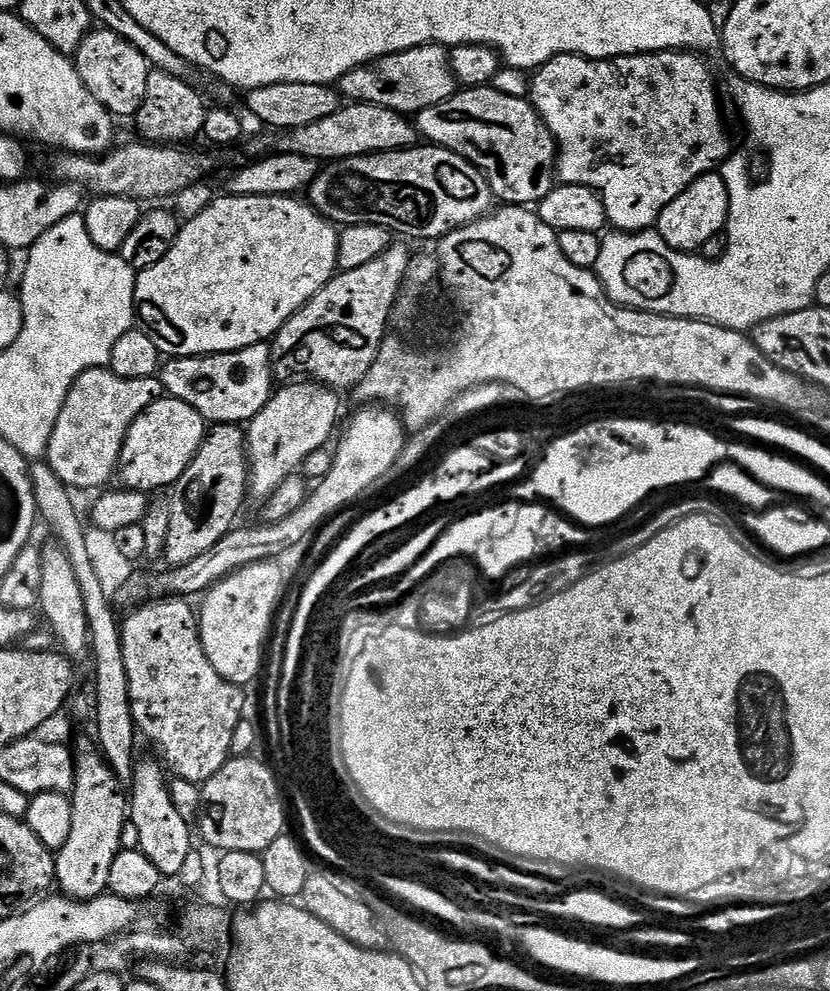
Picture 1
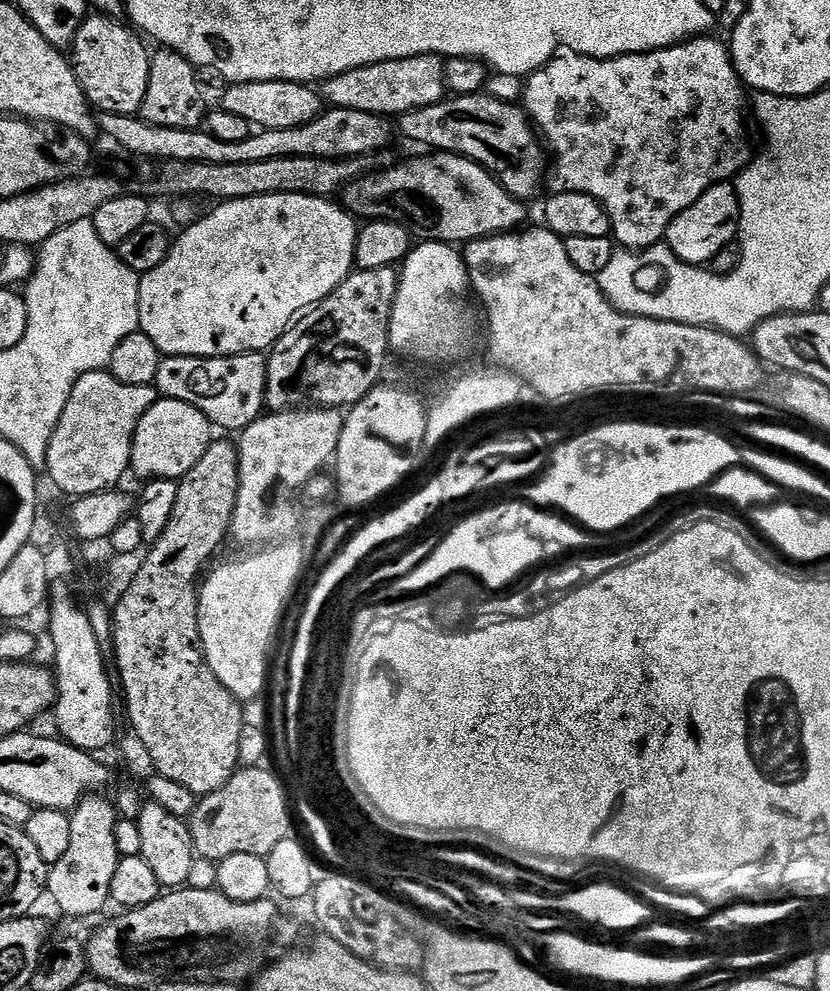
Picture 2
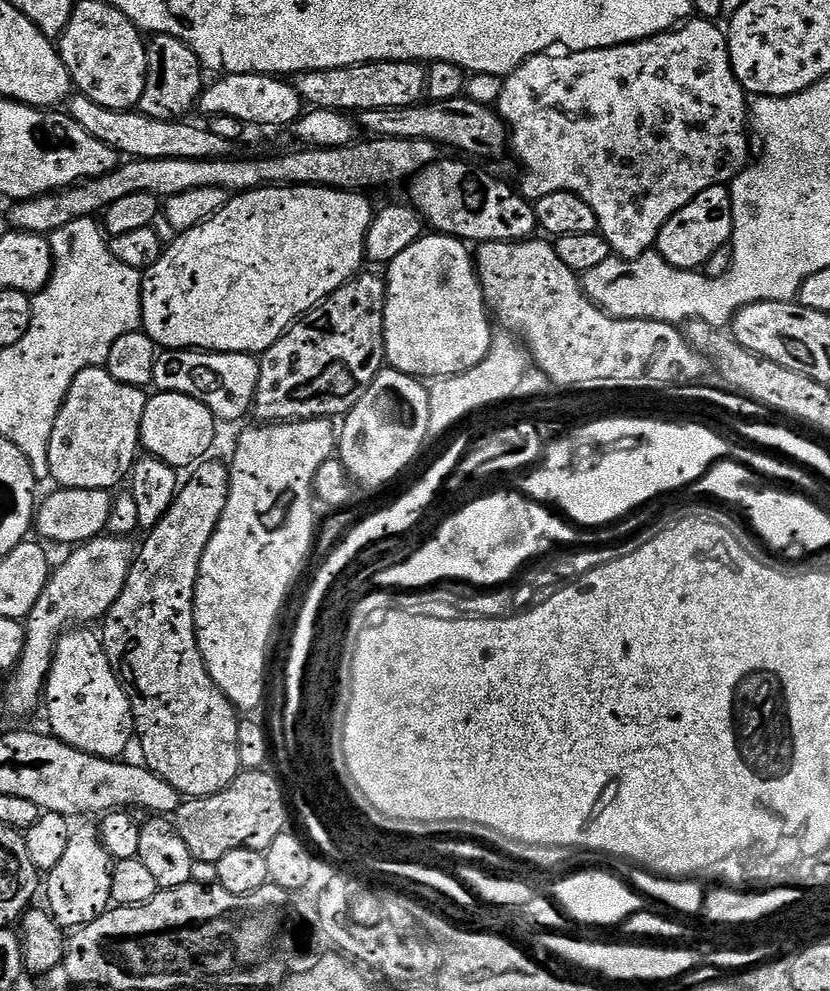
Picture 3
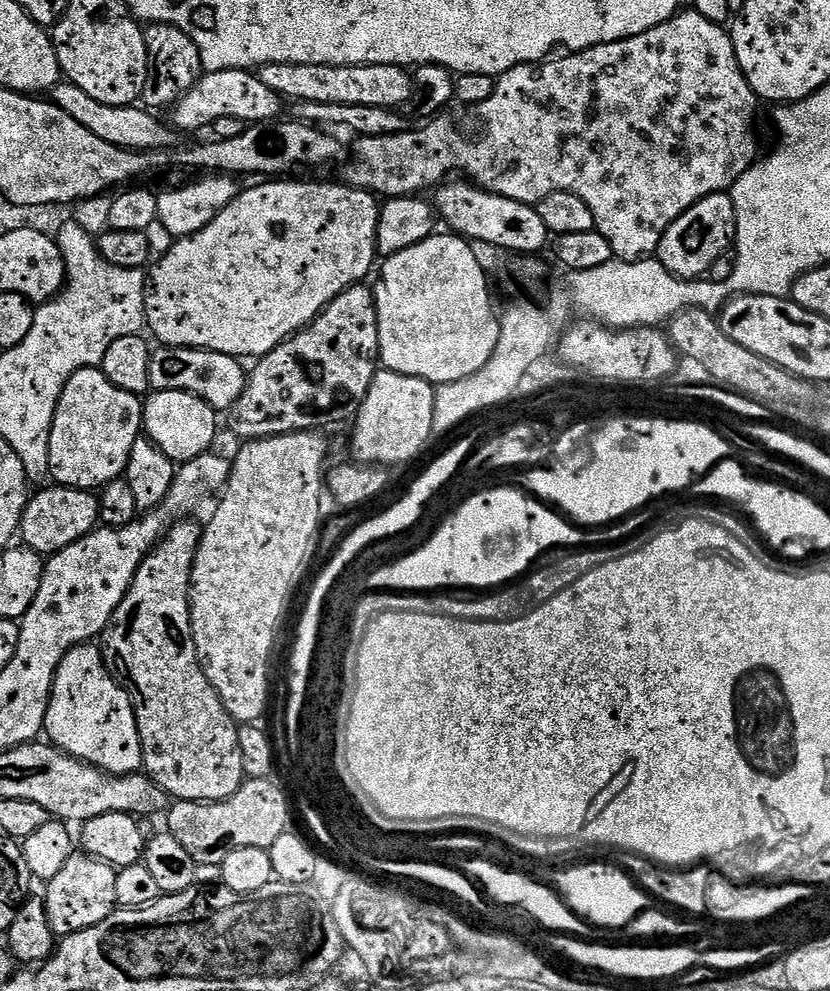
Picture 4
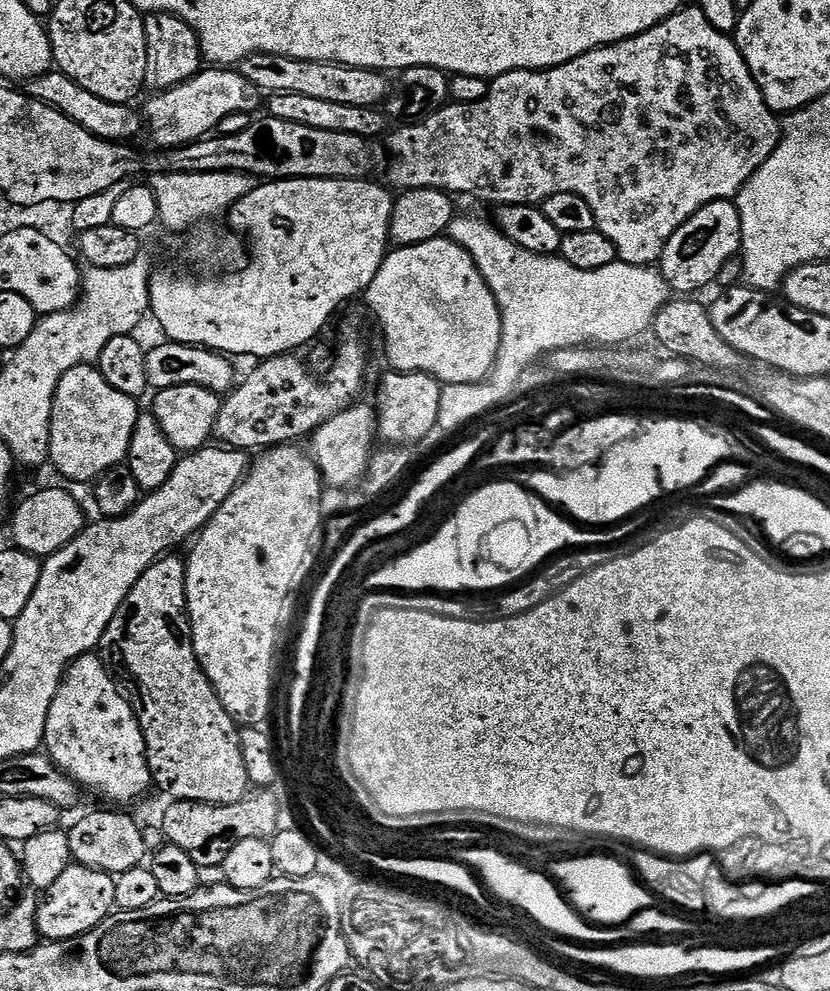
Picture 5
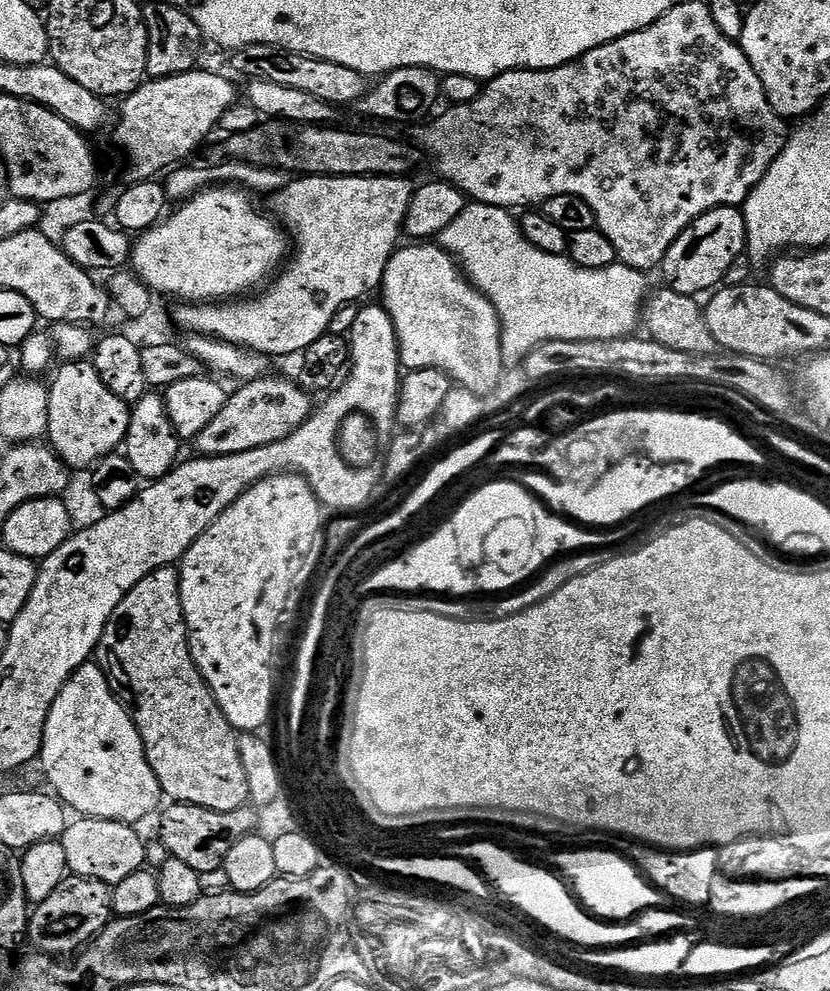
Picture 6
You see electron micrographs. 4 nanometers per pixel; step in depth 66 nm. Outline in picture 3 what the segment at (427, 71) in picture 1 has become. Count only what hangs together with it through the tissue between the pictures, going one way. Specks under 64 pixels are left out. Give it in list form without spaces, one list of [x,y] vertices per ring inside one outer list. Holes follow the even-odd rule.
[[[379,60],[377,64],[302,72],[295,77],[294,83],[305,105],[359,114],[366,110],[382,110],[386,106],[421,103],[426,96],[426,68],[415,60]]]

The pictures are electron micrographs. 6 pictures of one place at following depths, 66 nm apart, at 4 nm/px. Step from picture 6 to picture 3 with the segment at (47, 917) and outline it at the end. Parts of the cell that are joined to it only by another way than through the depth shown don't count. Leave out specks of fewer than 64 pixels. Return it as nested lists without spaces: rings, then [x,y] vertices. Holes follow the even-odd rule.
[[[84,822],[80,829],[73,831],[66,842],[66,850],[52,871],[46,876],[46,892],[48,888],[47,911],[57,920],[60,927],[65,930],[75,930],[84,927],[85,924],[94,922],[102,913],[108,911],[112,904],[112,870],[114,859],[100,839],[100,829],[95,823]]]

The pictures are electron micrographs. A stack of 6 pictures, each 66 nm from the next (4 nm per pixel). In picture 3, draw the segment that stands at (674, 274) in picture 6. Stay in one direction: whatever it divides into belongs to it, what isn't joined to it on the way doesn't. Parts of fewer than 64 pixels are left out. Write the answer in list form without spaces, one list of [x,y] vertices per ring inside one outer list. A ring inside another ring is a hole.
[[[715,184],[698,198],[694,198],[678,214],[662,226],[662,230],[656,239],[655,251],[670,266],[675,268],[686,268],[689,270],[703,269],[704,263],[712,254],[723,244],[729,243],[732,238],[732,194],[731,191],[723,184]]]

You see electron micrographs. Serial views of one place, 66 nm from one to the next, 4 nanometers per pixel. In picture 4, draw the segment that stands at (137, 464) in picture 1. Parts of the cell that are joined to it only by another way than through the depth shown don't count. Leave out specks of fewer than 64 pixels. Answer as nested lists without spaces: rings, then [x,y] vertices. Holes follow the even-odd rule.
[[[182,390],[153,391],[143,401],[143,435],[162,450],[177,465],[205,455],[216,440],[217,409],[211,408],[206,401]],[[152,396],[152,397],[151,397]],[[149,399],[149,400],[148,400]]]

